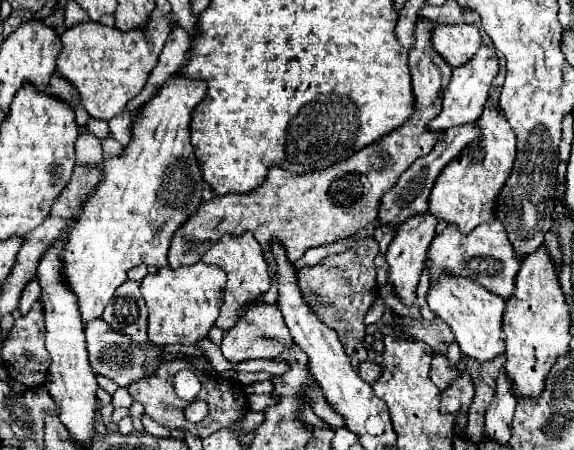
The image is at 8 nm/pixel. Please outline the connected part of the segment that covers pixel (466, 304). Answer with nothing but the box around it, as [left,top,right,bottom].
[427,274,505,362]

